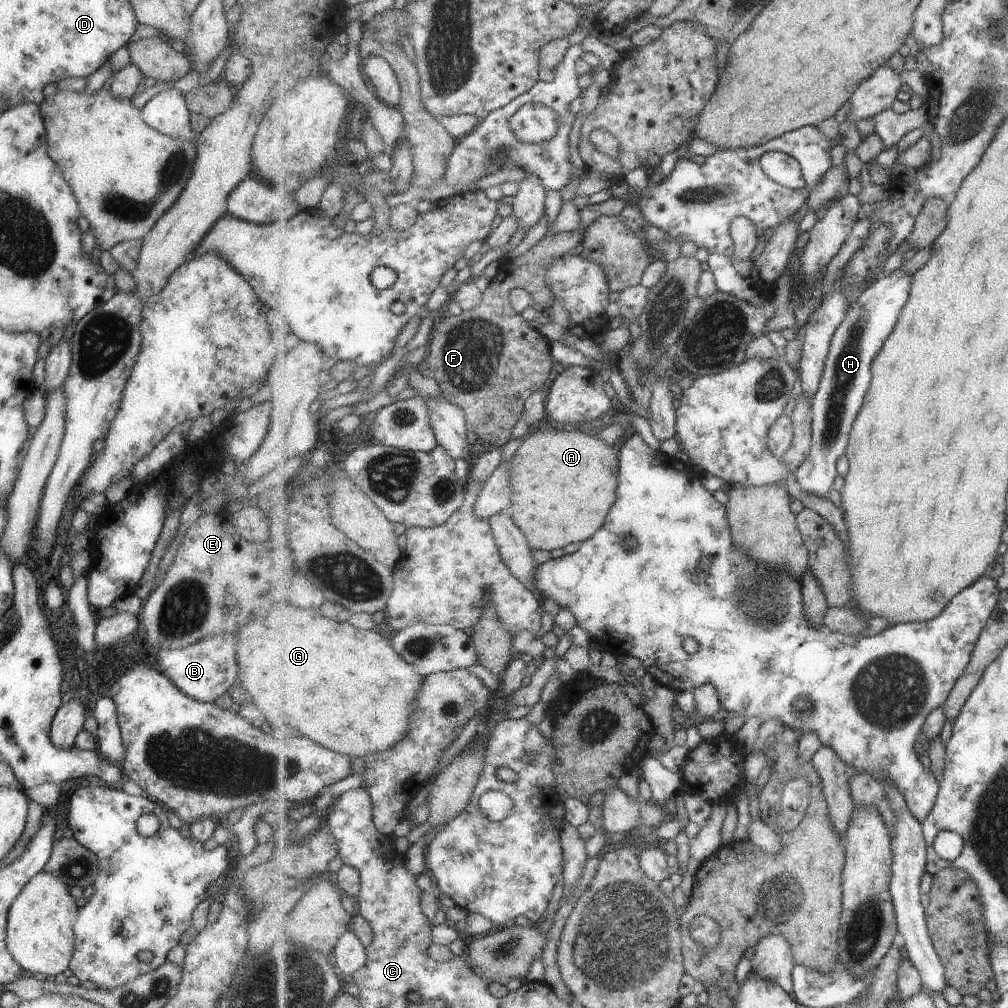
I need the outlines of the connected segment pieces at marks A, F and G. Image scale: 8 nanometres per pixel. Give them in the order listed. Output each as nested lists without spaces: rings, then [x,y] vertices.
[[[571,428],[535,431],[527,434],[511,458],[511,492],[513,498],[512,519],[525,533],[531,548],[559,550],[573,542],[593,538],[606,523],[607,515],[615,506],[619,486],[619,450],[613,444],[606,444],[597,436],[589,436],[582,430]]]
[[[609,198],[598,204],[591,204],[583,207],[579,212],[580,225],[577,230],[565,233],[558,233],[550,237],[541,239],[532,249],[525,254],[517,257],[514,261],[501,263],[498,273],[491,281],[484,284],[483,301],[472,310],[465,310],[458,316],[449,318],[437,318],[434,321],[433,329],[430,335],[427,347],[425,361],[432,379],[434,379],[442,394],[453,404],[457,404],[467,420],[467,428],[475,433],[478,439],[483,440],[489,445],[496,447],[505,446],[511,440],[511,432],[515,424],[521,420],[527,400],[543,388],[543,384],[548,383],[547,378],[554,376],[551,373],[553,368],[553,356],[549,342],[543,338],[541,332],[533,330],[527,320],[514,310],[510,295],[518,287],[527,288],[531,295],[541,299],[551,298],[551,288],[547,284],[547,268],[567,252],[573,252],[576,246],[579,246],[583,240],[586,229],[601,216],[617,216],[623,207],[627,205],[625,199]]]
[[[278,601],[272,603],[272,607],[267,610],[267,616],[249,620],[243,628],[235,632],[237,644],[235,644],[235,662],[237,662],[237,676],[235,682],[251,696],[252,704],[255,704],[263,714],[265,714],[266,728],[273,726],[292,726],[301,732],[303,737],[307,737],[325,748],[343,754],[347,757],[365,758],[377,752],[387,752],[389,748],[395,748],[401,740],[407,738],[407,734],[414,727],[415,700],[419,698],[419,692],[423,690],[424,677],[419,674],[419,670],[414,665],[408,664],[393,649],[389,639],[383,638],[374,630],[355,628],[353,624],[343,621],[341,624],[325,618],[319,610],[303,610],[291,606],[289,602]]]

